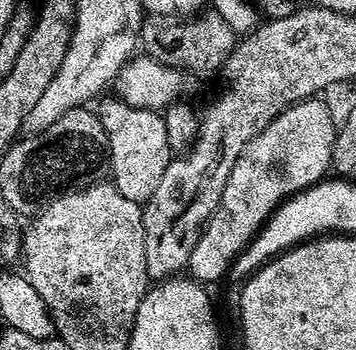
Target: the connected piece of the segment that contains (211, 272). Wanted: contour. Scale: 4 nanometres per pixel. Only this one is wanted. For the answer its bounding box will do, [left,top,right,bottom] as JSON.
[188,98,338,285]

